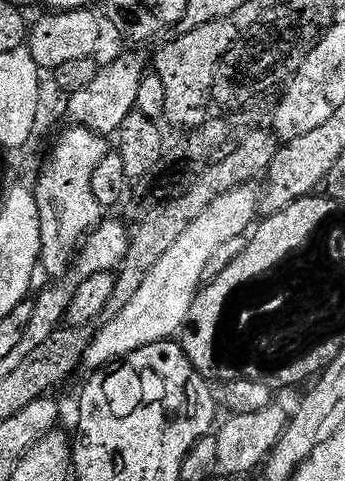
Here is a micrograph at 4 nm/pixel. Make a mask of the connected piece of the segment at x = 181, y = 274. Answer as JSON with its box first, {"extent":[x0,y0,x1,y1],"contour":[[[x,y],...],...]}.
{"extent":[82,184,260,371],"contour":[[[250,184],[237,186],[224,192],[224,196],[216,196],[216,200],[212,200],[212,204],[208,204],[208,208],[200,212],[188,228],[184,228],[180,240],[176,240],[176,244],[156,260],[152,272],[144,276],[144,284],[136,288],[136,296],[132,296],[122,310],[110,316],[114,318],[107,317],[97,327],[98,334],[96,330],[82,357],[82,366],[88,368],[87,371],[103,369],[148,344],[173,339],[181,331],[190,315],[192,300],[203,285],[205,265],[213,259],[217,249],[239,241],[255,225],[260,212],[260,194],[254,188]]]}

